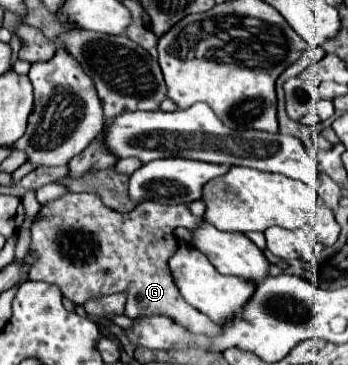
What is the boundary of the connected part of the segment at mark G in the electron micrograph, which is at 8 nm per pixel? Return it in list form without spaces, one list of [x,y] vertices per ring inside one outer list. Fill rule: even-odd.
[[[69,193],[61,199],[49,201],[41,207],[43,219],[31,227],[31,249],[39,253],[39,261],[31,267],[31,281],[55,283],[67,299],[75,305],[85,305],[89,299],[99,299],[105,295],[127,291],[125,315],[131,319],[149,317],[149,315],[167,315],[175,323],[183,325],[189,333],[215,337],[221,333],[221,327],[215,325],[209,317],[191,307],[179,293],[173,275],[169,271],[169,259],[177,249],[175,227],[196,228],[201,219],[191,215],[187,205],[159,205],[159,203],[141,203],[129,213],[117,213],[101,203],[97,195],[91,193]]]

